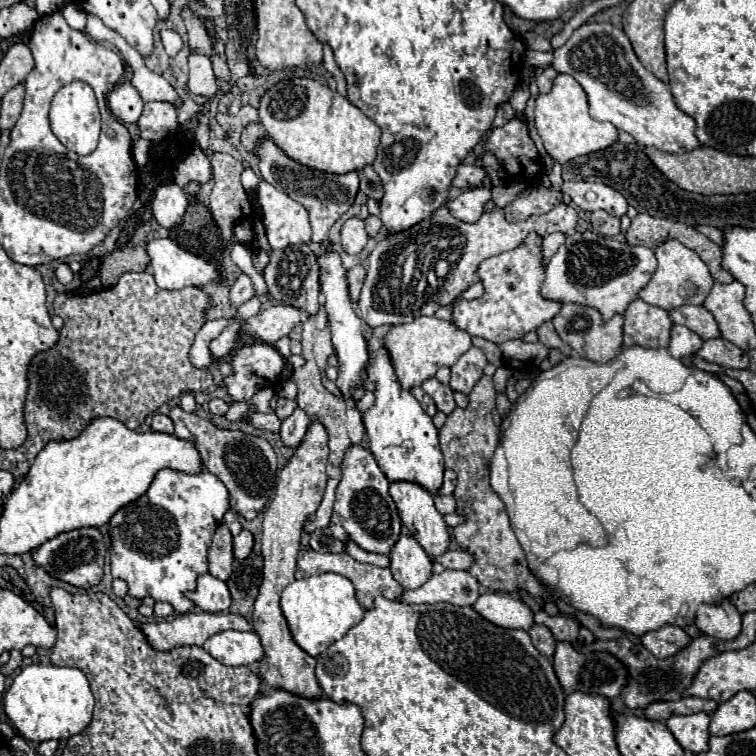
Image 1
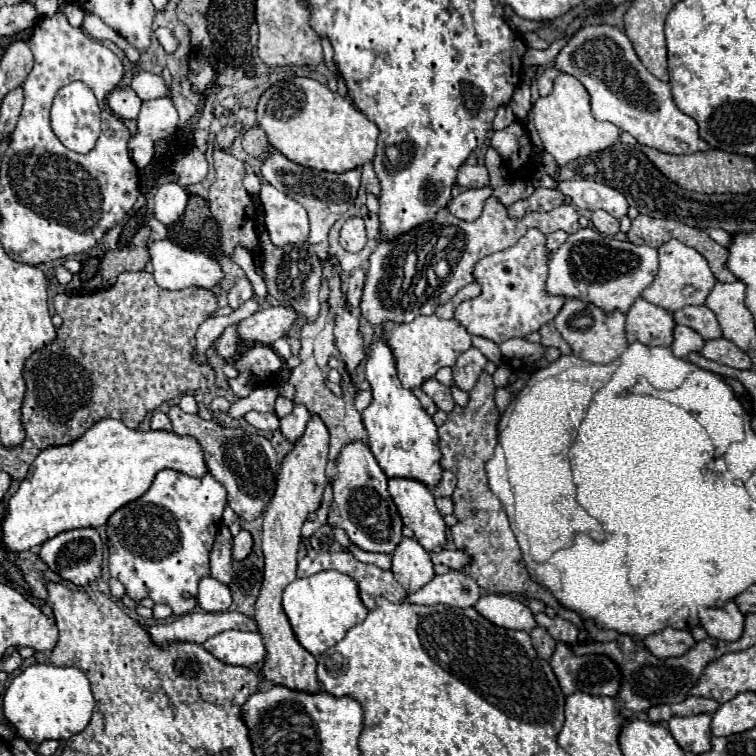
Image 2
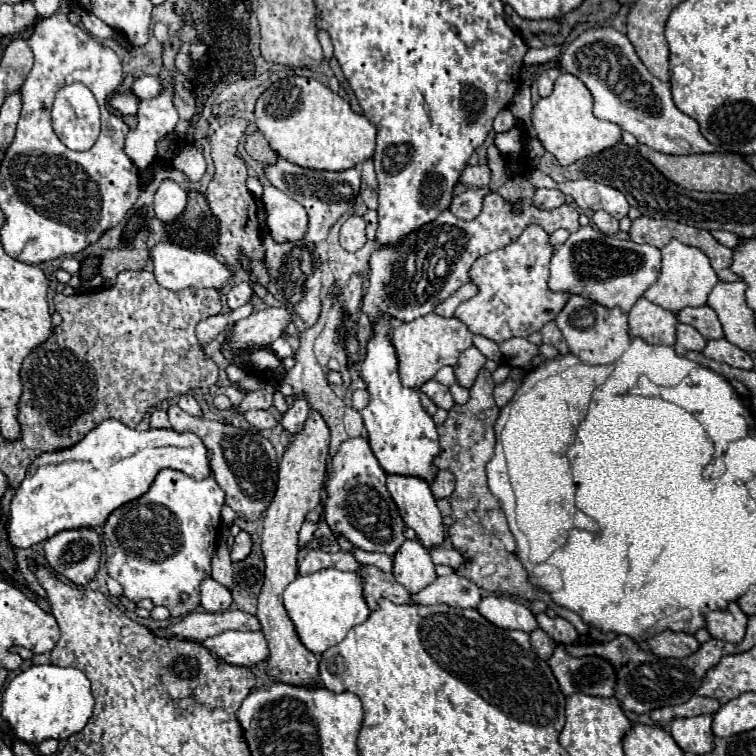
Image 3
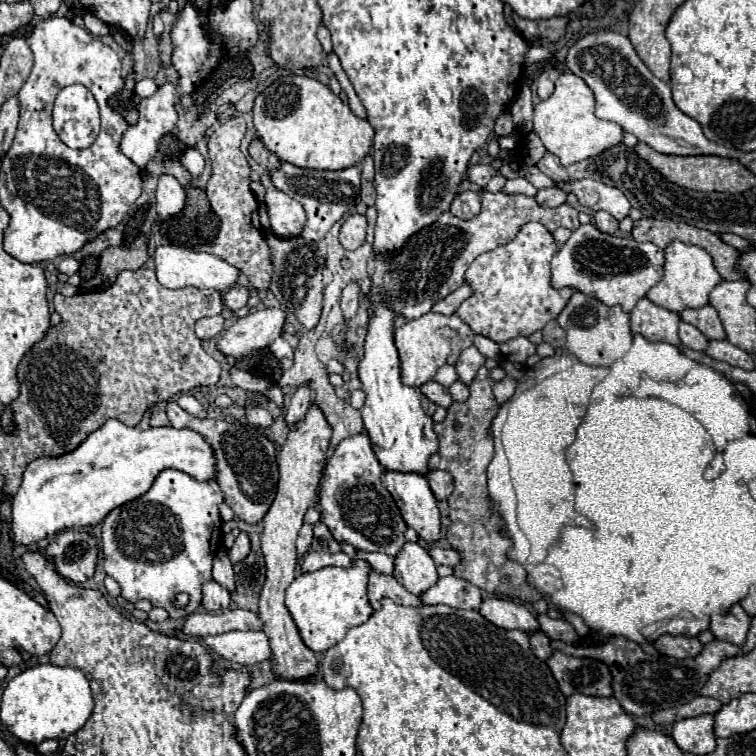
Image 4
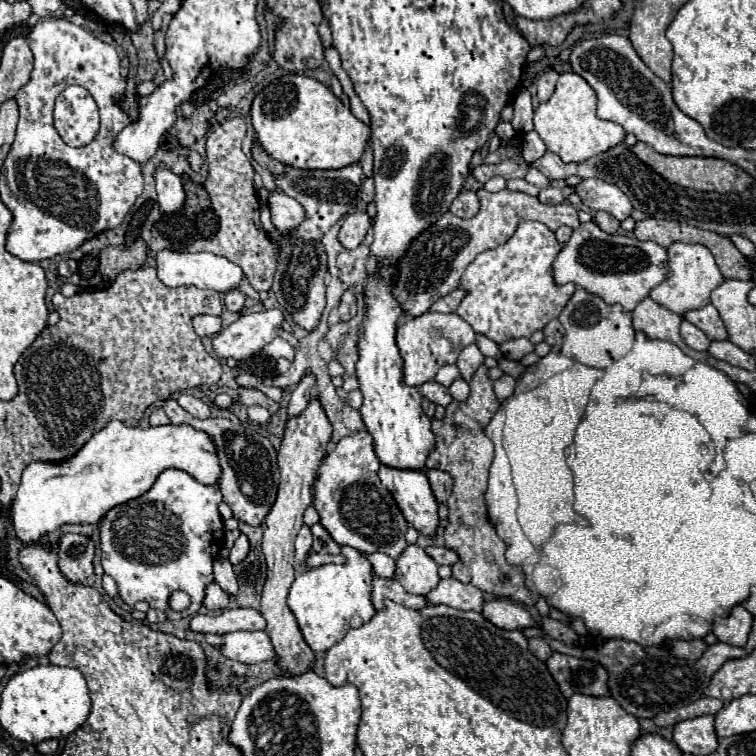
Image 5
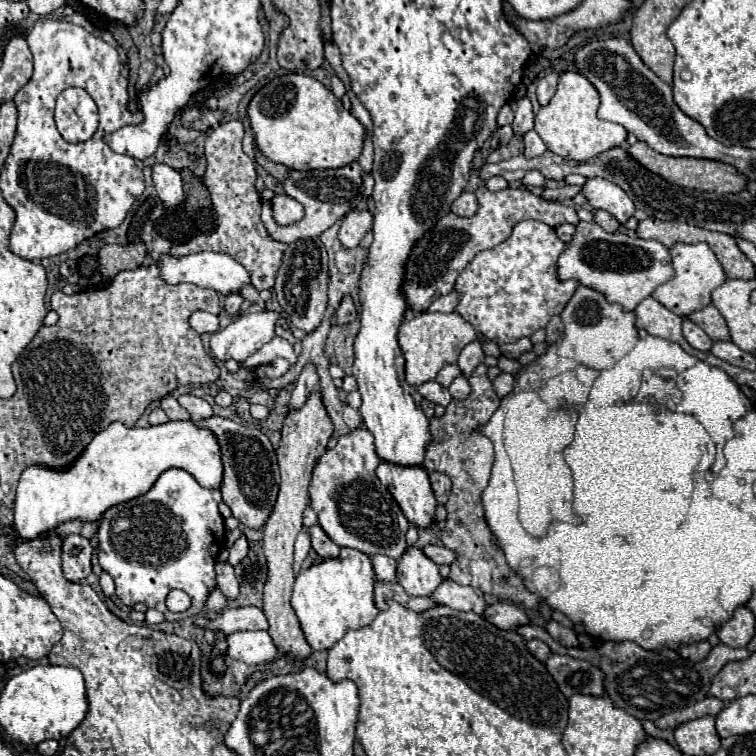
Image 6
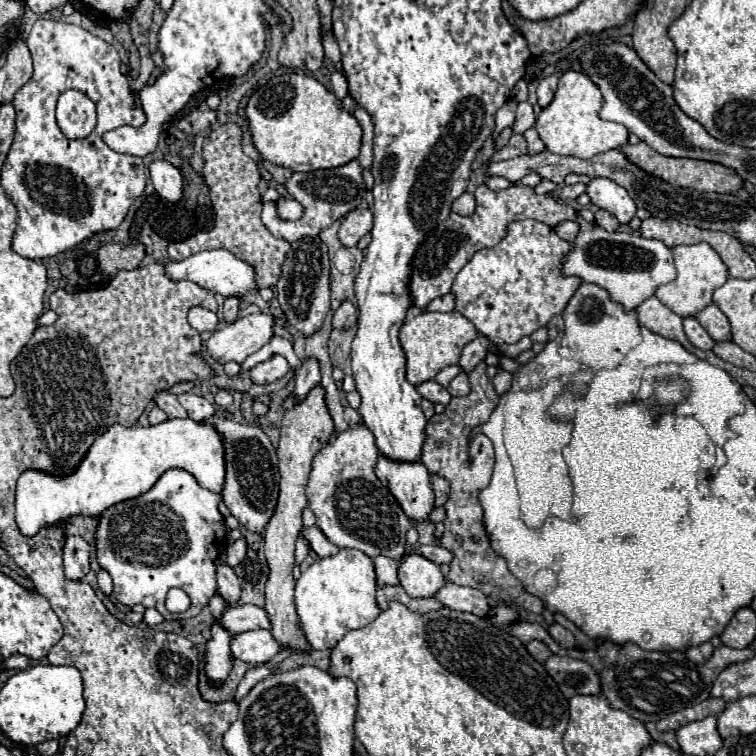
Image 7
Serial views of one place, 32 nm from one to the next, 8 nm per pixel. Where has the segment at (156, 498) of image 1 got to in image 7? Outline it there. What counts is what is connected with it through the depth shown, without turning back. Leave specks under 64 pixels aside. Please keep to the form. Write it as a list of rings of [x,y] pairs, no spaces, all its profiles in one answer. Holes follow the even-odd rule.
[[[168,470],[146,494],[118,502],[104,510],[96,528],[96,556],[98,564],[114,580],[114,596],[130,608],[134,604],[156,608],[166,620],[184,620],[200,614],[216,592],[216,558],[224,550],[222,546],[228,534],[224,516],[218,512],[220,500],[218,492],[202,488],[186,470]],[[170,588],[180,588],[190,596],[192,606],[184,614],[172,614],[166,610],[164,598]]]

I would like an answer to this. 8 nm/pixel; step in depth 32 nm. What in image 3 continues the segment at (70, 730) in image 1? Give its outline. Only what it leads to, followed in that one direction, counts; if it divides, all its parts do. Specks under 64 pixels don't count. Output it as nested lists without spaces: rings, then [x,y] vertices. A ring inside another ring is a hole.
[[[34,664],[12,678],[2,694],[2,718],[12,726],[14,736],[40,744],[48,738],[66,740],[80,732],[94,710],[90,682],[78,668],[60,668],[54,664]]]

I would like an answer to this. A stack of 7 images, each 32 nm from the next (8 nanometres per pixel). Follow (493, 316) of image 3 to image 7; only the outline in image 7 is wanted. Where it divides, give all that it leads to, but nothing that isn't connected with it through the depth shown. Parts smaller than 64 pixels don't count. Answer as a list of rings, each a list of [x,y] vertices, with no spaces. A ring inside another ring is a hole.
[[[518,220],[510,224],[508,234],[500,244],[476,252],[472,260],[458,272],[452,284],[452,294],[456,296],[456,310],[496,346],[514,344],[522,336],[530,336],[538,328],[544,328],[552,316],[562,314],[576,288],[582,284],[580,278],[564,278],[560,272],[560,260],[568,250],[570,244],[566,240],[560,240],[550,226],[538,220]]]

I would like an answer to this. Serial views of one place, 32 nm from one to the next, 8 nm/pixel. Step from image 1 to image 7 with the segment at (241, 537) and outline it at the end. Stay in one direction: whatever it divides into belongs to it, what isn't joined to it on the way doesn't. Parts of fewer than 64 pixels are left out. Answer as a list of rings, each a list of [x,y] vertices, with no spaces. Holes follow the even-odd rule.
[[[242,536],[242,538],[238,538],[234,544],[228,546],[226,564],[230,564],[232,568],[234,568],[236,564],[240,564],[240,562],[244,560],[244,556],[246,556],[246,550],[248,550],[248,546],[246,546],[246,538]]]

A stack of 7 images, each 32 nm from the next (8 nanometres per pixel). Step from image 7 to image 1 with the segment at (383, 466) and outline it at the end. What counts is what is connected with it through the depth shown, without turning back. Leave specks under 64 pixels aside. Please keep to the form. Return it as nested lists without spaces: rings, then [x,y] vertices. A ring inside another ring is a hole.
[[[392,482],[390,484],[390,496],[398,508],[402,524],[412,532],[412,536],[418,540],[418,544],[424,548],[424,552],[430,558],[436,558],[444,554],[450,546],[450,530],[444,522],[444,518],[438,514],[434,508],[434,498],[430,492],[426,492],[422,486],[412,484],[412,482]]]

